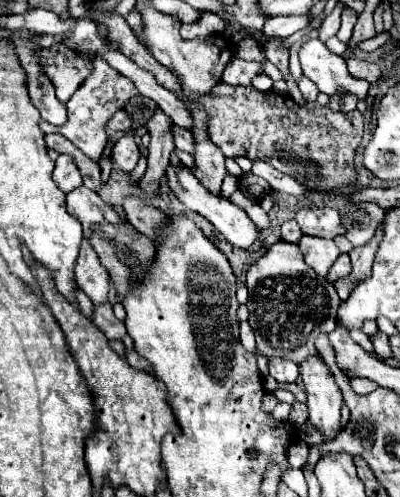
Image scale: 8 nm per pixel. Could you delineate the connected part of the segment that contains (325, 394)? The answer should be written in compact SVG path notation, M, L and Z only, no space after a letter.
M310 357L300 365L300 375L304 381L304 389L308 393L308 421L326 437L328 441L340 433L340 407L342 407L342 391L338 389L330 369L316 357Z

